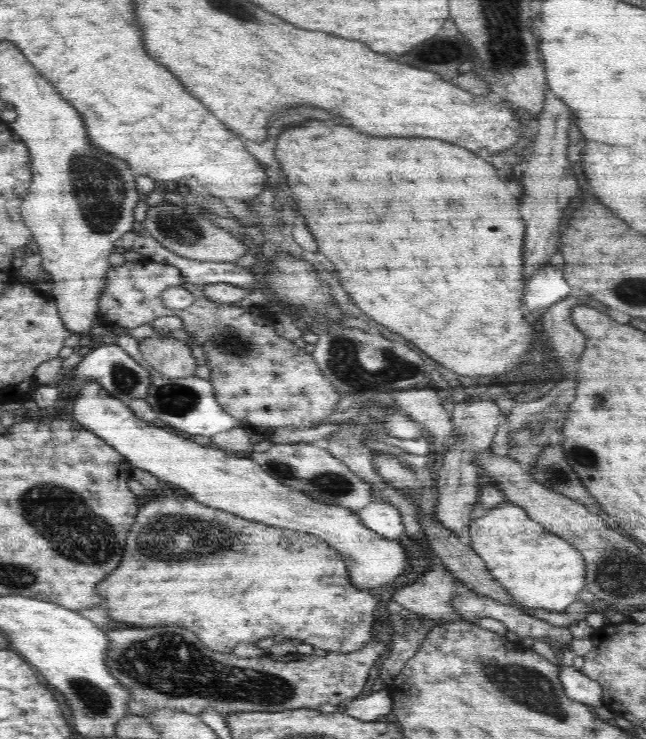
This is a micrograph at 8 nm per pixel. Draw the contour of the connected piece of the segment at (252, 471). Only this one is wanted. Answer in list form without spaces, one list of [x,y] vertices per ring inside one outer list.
[[[95,380],[80,381],[82,386],[74,394],[76,420],[92,430],[96,436],[114,447],[133,467],[152,473],[158,480],[166,480],[184,488],[190,497],[210,508],[226,511],[247,521],[256,521],[278,528],[319,536],[334,548],[346,564],[350,581],[358,589],[371,590],[384,586],[411,570],[412,564],[404,546],[397,540],[381,537],[366,528],[357,511],[312,499],[304,492],[272,478],[250,458],[236,458],[218,448],[206,448],[190,442],[156,424],[144,422],[124,402],[106,394]]]

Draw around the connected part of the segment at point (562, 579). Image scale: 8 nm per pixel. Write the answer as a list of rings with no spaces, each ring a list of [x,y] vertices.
[[[502,503],[469,524],[471,548],[482,558],[487,570],[512,594],[517,608],[527,610],[566,611],[580,600],[580,592],[587,587],[586,564],[582,554],[570,544],[544,530],[544,525],[528,517],[528,513],[514,503]]]

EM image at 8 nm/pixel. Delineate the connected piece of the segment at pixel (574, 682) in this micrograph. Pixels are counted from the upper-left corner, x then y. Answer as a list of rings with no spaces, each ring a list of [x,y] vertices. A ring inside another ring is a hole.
[[[563,666],[559,677],[568,698],[581,702],[591,709],[604,705],[602,686],[582,674],[582,671]]]

